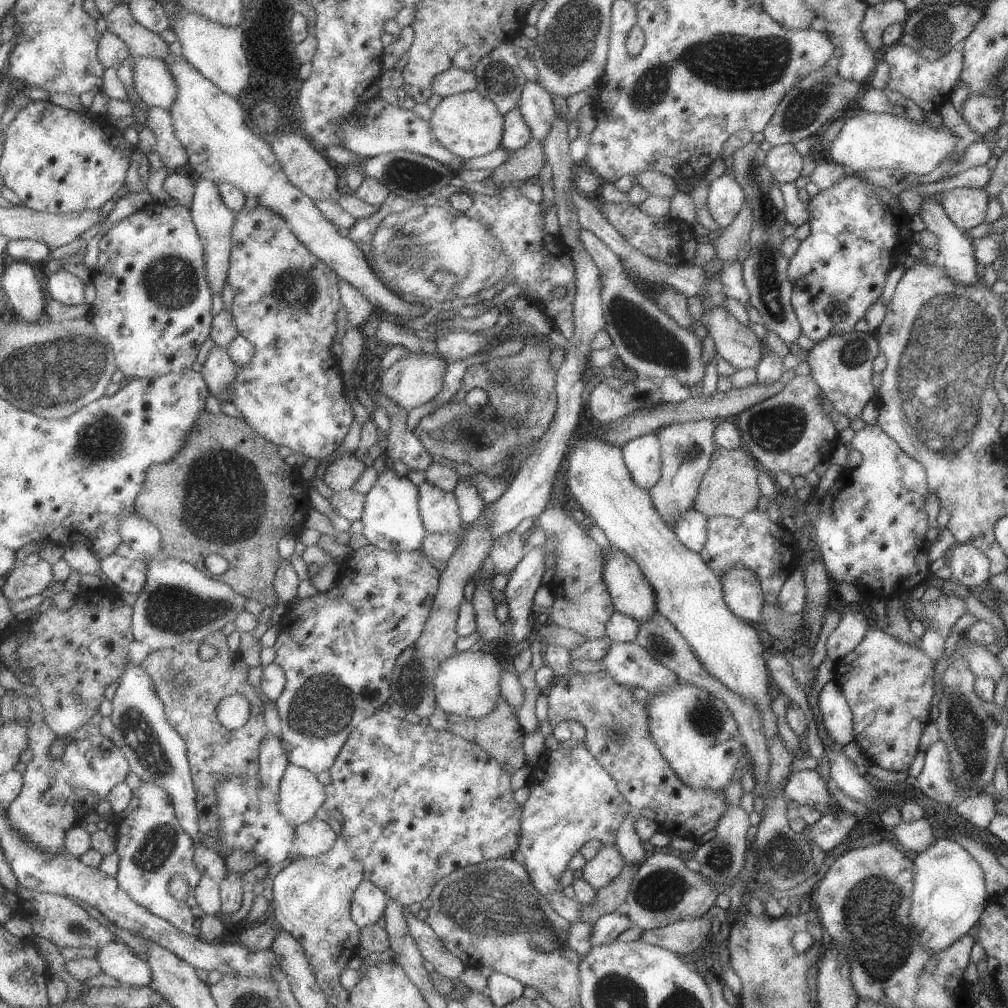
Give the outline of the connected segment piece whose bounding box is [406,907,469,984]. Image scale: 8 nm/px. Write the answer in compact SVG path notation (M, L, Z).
M406 907L406 918L408 919L412 934L418 941L420 950L427 958L430 966L435 966L444 976L452 978L461 983L462 974L468 970L468 965L454 954L440 938L436 929L427 920L420 920L416 914L410 912Z

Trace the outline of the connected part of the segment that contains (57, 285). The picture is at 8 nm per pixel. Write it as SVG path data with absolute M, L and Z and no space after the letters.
M62 269L50 276L48 289L52 298L67 305L82 306L88 302L86 283L70 270Z

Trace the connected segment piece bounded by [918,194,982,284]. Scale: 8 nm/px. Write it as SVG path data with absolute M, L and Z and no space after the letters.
M934 195L924 198L919 207L918 215L922 218L926 228L936 234L938 238L938 245L936 246L939 252L936 264L944 268L948 272L948 276L954 280L954 282L960 282L960 284L976 284L981 278L981 267L975 259L975 248L973 240L970 240L965 235L965 231L960 230L946 214L941 204L937 202Z

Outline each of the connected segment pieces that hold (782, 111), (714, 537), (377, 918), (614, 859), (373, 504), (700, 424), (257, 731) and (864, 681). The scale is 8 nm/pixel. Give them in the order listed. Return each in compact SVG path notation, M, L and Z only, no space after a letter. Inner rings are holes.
M827 65L816 72L806 74L792 90L786 92L786 96L780 101L774 116L762 130L764 138L772 147L794 145L804 138L814 139L820 126L824 126L836 112L840 112L842 108L847 108L855 102L860 88L862 88L860 82L842 78L839 72L834 72Z
M754 509L738 520L725 516L709 517L707 541L699 554L721 579L730 568L734 568L734 564L750 568L760 579L765 602L776 605L784 582L801 561L799 549L804 540L788 522L774 524L768 515L768 512Z
M366 879L356 891L352 914L362 928L383 924L390 903L388 893L380 885Z
M604 844L604 848L583 867L583 877L598 890L618 878L624 866L626 862L619 848L615 844Z
M390 465L367 494L364 534L371 544L388 551L417 551L425 546L429 534L421 507L421 487L409 476L401 476Z
M710 419L686 421L670 424L657 432L662 444L662 474L660 480L649 489L649 494L662 520L672 527L676 526L680 516L684 516L694 506L701 480L710 468L712 454L717 447L714 438L717 423Z
M224 630L208 636L204 642L180 644L166 650L154 650L143 662L158 686L158 694L166 702L168 720L188 743L194 782L199 794L198 806L202 832L219 839L224 836L224 822L220 814L220 782L228 776L258 778L261 776L261 754L264 740L271 730L266 718L266 703L256 686L250 684L250 666L241 651L234 652ZM204 644L215 646L219 653L213 660L200 658ZM244 694L252 702L252 718L244 728L230 730L219 718L220 704L229 696Z
M877 627L869 628L860 644L835 663L833 680L840 685L852 709L854 741L866 752L873 766L886 768L890 772L906 772L918 754L920 737L930 722L932 698L939 682L939 671L935 671L933 659L921 648L904 644Z

